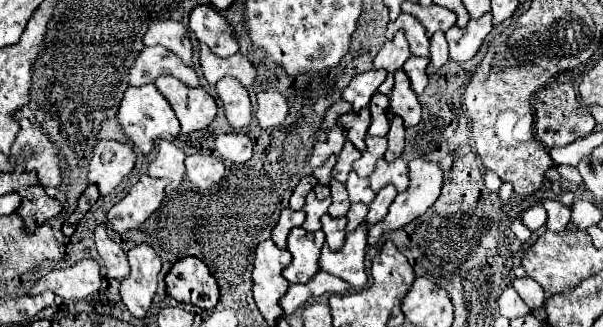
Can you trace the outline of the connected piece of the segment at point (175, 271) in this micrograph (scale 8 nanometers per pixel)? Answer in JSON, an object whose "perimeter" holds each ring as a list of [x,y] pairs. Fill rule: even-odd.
{"perimeter":[[[183,257],[165,277],[167,293],[179,303],[191,303],[201,309],[213,309],[219,301],[217,281],[205,263],[197,257]]]}

